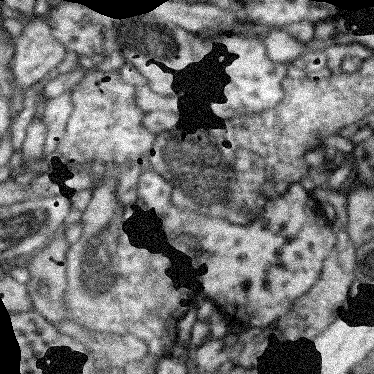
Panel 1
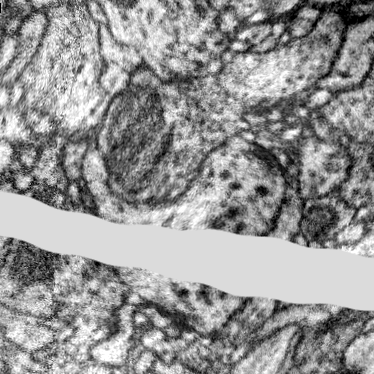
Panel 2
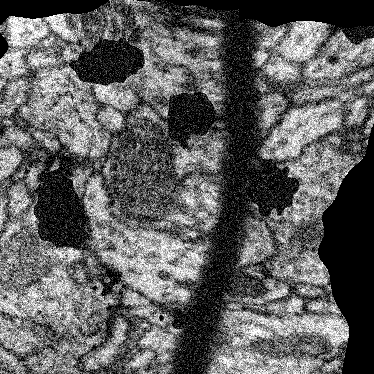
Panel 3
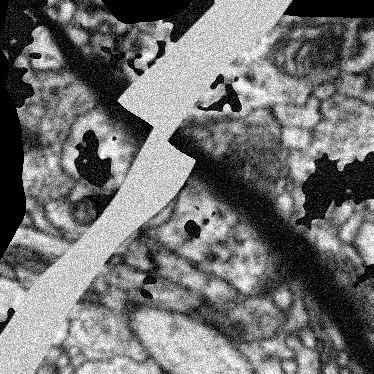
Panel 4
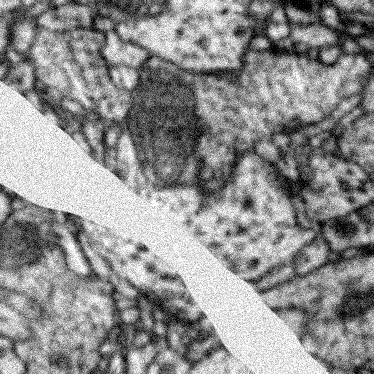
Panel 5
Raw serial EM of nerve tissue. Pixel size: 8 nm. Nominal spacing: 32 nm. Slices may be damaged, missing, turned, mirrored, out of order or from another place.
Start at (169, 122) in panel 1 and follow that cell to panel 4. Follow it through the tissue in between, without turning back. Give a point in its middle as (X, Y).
(293, 138)

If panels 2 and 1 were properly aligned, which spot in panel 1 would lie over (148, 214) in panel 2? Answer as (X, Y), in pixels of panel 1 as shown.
(222, 228)

